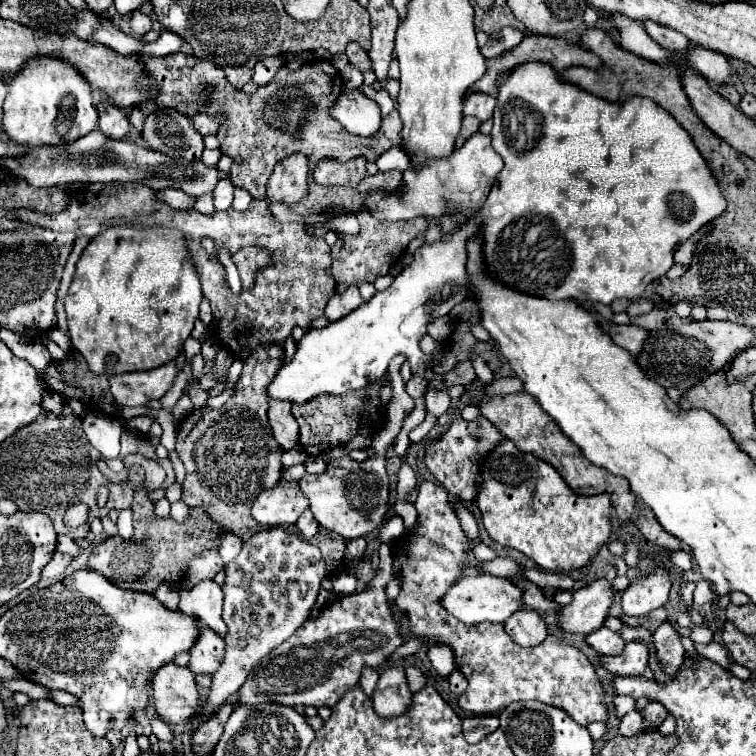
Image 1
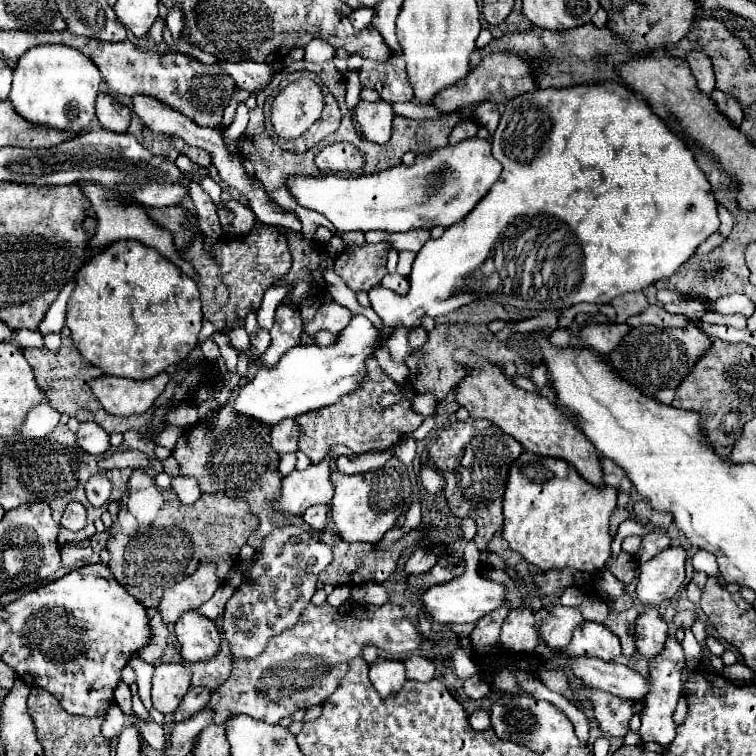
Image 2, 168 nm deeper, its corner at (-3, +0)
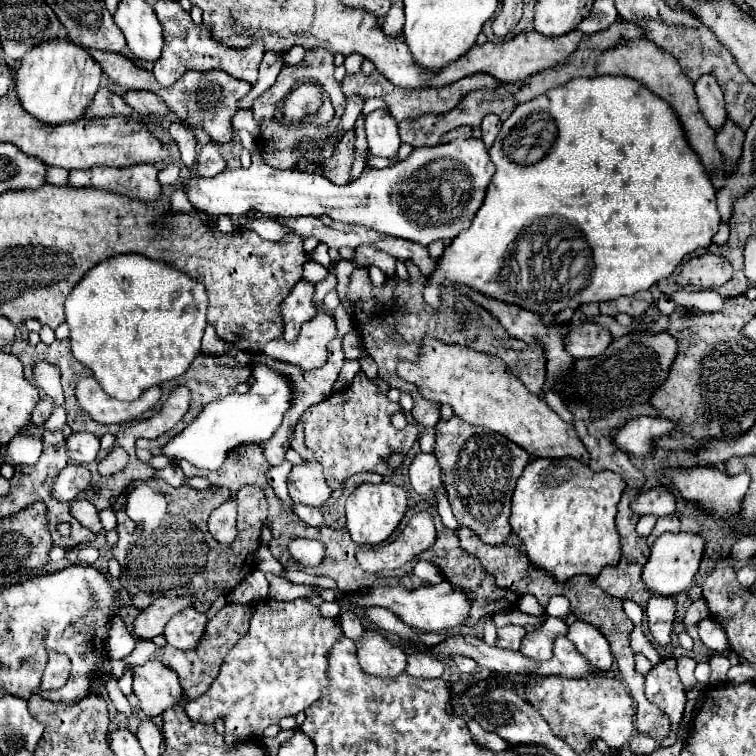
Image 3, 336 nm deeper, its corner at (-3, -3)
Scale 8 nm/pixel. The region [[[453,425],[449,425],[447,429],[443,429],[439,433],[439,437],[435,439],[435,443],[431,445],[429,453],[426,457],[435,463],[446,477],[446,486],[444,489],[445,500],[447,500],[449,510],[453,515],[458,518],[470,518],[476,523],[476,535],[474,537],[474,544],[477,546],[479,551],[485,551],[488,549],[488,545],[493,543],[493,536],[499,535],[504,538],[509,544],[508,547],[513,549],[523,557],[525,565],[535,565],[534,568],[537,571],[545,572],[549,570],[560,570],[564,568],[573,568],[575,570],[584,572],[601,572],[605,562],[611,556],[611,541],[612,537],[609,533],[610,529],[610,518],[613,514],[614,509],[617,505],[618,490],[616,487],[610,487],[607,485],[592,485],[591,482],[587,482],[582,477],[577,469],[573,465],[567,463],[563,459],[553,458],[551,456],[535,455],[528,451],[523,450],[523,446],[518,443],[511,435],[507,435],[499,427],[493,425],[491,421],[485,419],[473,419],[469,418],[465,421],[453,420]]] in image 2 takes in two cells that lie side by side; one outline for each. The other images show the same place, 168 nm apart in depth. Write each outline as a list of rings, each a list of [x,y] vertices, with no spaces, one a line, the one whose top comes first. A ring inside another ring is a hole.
[[[469,418],[452,422],[453,425],[439,433],[426,457],[445,474],[444,496],[449,510],[458,518],[475,521],[477,534],[474,544],[479,551],[485,551],[493,543],[493,536],[501,533],[503,498],[510,467],[523,454],[523,446],[491,421]]]
[[[524,451],[510,467],[503,498],[504,522],[500,537],[523,557],[525,565],[531,563],[537,567],[534,568],[537,571],[573,568],[584,572],[601,572],[611,556],[610,518],[617,498],[616,487],[592,485],[567,461]]]

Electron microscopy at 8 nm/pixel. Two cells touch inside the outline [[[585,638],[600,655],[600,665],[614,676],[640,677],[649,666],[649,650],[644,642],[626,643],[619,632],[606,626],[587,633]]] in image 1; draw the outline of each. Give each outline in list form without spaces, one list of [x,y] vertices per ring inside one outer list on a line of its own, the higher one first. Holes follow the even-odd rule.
[[[606,626],[587,633],[585,638],[585,641],[594,648],[596,653],[602,656],[619,655],[626,645],[619,632],[611,631]]]
[[[644,642],[626,643],[619,655],[599,656],[600,665],[617,677],[640,677],[649,666],[649,650]]]

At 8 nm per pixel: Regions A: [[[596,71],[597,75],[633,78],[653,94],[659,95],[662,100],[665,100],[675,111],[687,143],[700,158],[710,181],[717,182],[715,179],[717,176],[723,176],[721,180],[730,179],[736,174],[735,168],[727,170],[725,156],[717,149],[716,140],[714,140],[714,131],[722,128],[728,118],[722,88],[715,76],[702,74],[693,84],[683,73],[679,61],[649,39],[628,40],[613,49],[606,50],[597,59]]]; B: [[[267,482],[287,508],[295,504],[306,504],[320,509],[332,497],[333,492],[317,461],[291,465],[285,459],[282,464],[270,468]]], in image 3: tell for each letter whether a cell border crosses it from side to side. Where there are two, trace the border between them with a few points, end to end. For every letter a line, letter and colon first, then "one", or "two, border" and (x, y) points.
A: two, border (693, 84), (693, 91), (700, 114), (714, 130)
B: two, border (293, 465), (287, 474), (286, 485), (290, 500), (294, 504)

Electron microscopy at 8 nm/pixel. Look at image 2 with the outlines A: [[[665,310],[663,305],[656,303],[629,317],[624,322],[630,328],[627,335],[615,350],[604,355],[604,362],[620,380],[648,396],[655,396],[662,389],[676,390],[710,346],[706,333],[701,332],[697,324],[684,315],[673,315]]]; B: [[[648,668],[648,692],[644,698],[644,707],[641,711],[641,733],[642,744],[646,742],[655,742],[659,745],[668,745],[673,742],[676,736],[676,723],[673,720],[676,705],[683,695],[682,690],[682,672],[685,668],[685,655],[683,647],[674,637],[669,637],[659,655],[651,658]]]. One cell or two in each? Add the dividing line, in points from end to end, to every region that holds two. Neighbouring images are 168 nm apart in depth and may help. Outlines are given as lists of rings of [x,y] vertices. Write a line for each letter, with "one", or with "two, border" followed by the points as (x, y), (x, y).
A: two, border (691, 323), (681, 327), (660, 327), (645, 324), (630, 328)
B: one

